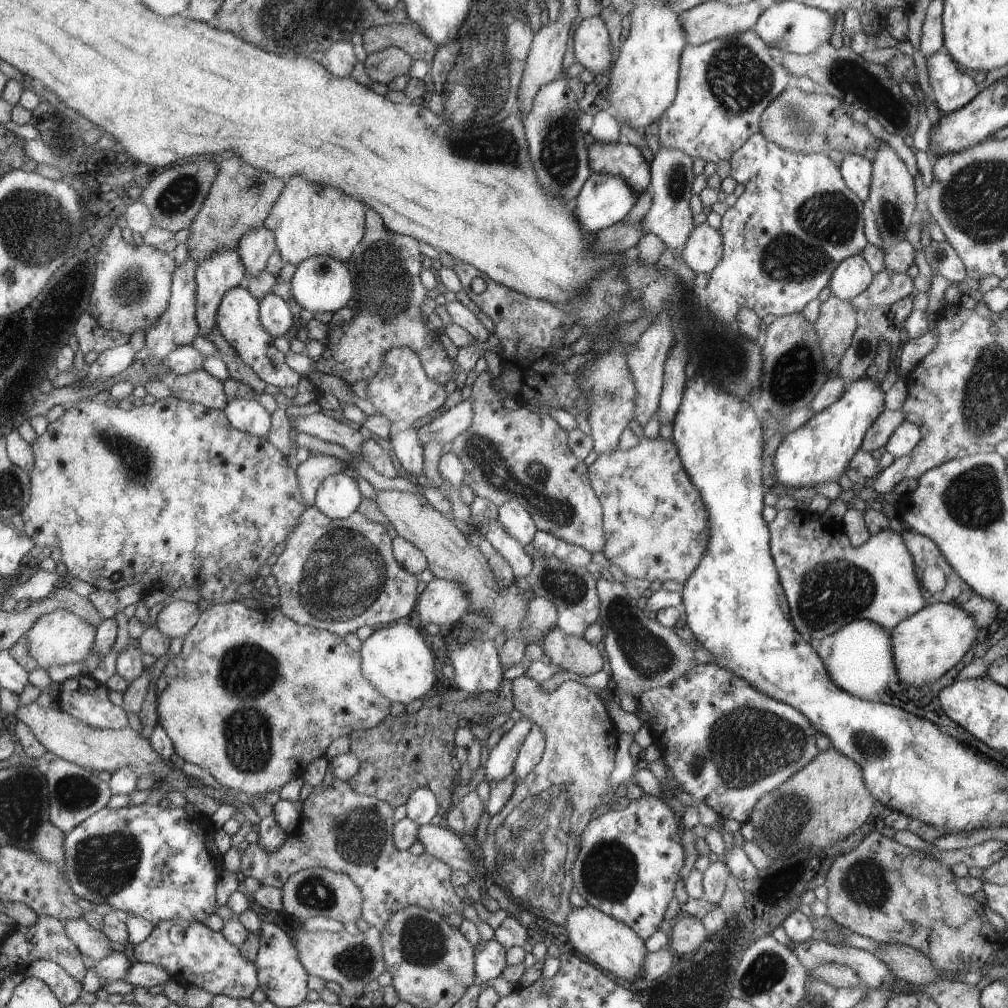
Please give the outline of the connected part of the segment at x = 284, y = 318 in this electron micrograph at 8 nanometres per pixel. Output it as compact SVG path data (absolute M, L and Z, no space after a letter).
M269 293L264 296L261 304L262 323L265 324L266 331L274 338L279 338L286 335L286 332L292 328L294 316L290 312L288 302Z

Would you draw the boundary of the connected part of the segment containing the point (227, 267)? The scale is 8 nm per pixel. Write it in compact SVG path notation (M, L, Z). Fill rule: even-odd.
M238 247L222 248L216 250L210 258L204 258L202 262L197 263L197 300L196 314L198 326L201 327L200 335L208 336L214 326L217 326L217 311L221 307L222 298L229 293L231 289L245 282L246 266L239 253Z

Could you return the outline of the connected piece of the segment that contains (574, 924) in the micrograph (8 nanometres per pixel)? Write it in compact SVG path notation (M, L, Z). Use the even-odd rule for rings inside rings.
M584 906L570 910L569 917L564 922L568 940L574 946L575 953L582 954L582 957L588 958L591 963L598 964L602 971L606 970L608 974L613 974L616 978L622 978L626 982L636 982L644 964L644 958L648 954L645 940L642 940L638 934L634 933L632 927L625 923L618 922L604 911L597 910L596 907Z

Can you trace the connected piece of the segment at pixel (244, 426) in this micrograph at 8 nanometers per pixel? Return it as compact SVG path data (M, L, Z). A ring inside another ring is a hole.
M230 397L229 405L224 412L228 416L228 422L237 430L267 440L270 432L270 414L264 410L264 406L258 404L257 400Z

